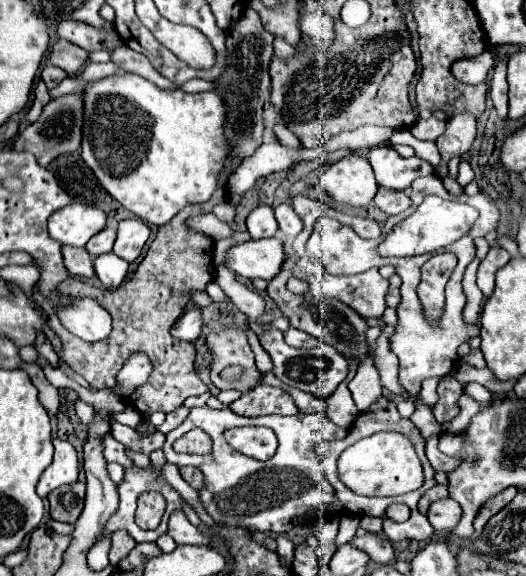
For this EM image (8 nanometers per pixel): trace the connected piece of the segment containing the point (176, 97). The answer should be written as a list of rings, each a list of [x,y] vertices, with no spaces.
[[[114,74],[88,82],[84,92],[84,126],[82,126],[82,160],[92,168],[108,194],[126,210],[146,220],[146,224],[162,226],[176,216],[186,204],[208,202],[218,186],[218,174],[226,160],[222,124],[226,106],[214,92],[186,94],[182,90],[164,92],[138,74]]]

